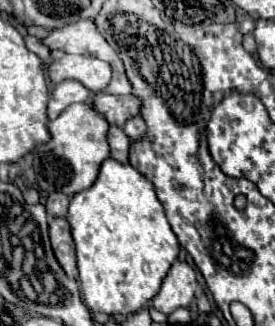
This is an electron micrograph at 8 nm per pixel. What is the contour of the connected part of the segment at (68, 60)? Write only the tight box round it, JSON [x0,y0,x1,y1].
[49,54,111,94]

